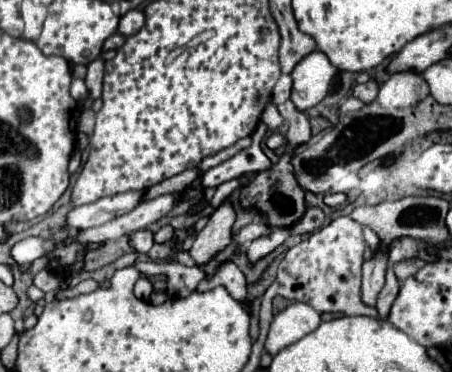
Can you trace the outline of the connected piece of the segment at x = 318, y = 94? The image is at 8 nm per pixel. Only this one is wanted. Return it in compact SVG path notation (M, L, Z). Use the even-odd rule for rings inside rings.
M313 50L307 54L291 72L293 78L293 90L291 90L291 100L299 110L309 110L315 104L319 104L333 82L333 78L339 74L335 66L331 66L329 58Z

